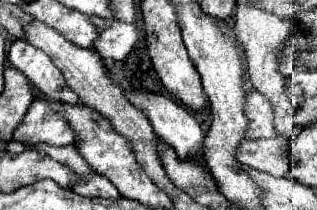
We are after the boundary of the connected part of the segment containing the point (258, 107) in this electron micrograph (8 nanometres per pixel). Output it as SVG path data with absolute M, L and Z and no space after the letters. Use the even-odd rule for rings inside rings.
M251 92L245 110L249 116L249 136L253 138L277 136L277 130L273 126L273 106L267 100L267 96L261 96L261 92Z

